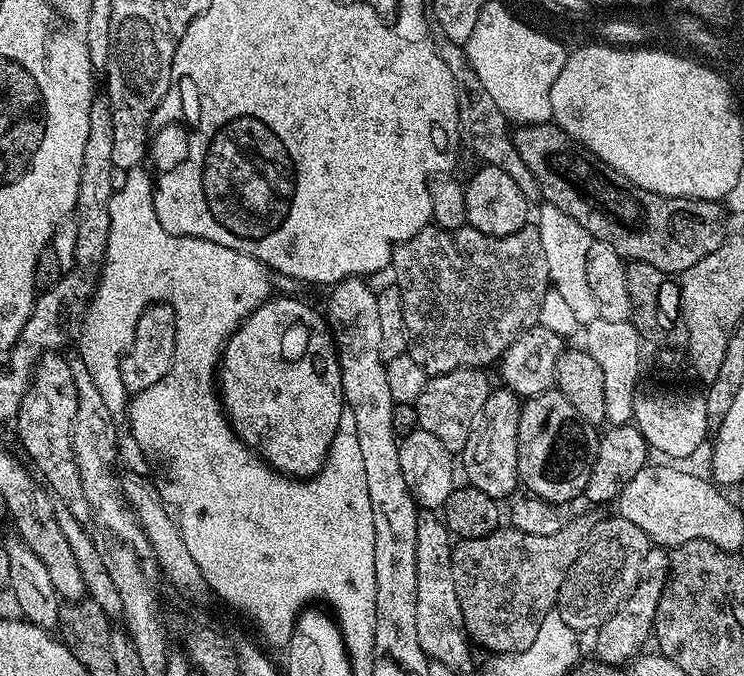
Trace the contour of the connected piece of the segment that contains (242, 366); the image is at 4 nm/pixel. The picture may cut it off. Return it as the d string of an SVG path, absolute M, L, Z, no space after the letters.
M288 294L275 298L255 308L228 337L218 364L218 392L233 432L259 453L269 468L288 478L312 478L324 465L330 446L338 439L340 419L346 416L340 360L321 313L319 316L300 300L291 300L293 297Z

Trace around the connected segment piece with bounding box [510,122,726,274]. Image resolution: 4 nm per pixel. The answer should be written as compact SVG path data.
M555 123L526 124L517 127L510 137L522 162L526 162L530 174L538 182L541 197L578 222L593 240L605 240L610 246L614 246L614 250L618 250L618 254L623 256L625 261L650 262L650 266L658 266L658 270L679 274L690 270L694 262L702 262L706 254L714 254L714 250L718 250L718 246L722 246L726 238L726 212L717 201L692 200L688 196L663 196L639 188L634 182L630 182L630 178L599 160L590 149L560 131Z

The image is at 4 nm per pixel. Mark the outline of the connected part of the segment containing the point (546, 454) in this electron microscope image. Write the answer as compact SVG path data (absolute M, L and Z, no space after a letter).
M558 390L543 392L537 396L527 397L520 405L520 421L518 422L518 474L520 484L531 495L541 496L551 504L564 506L567 500L580 500L586 490L586 482L590 479L590 470L594 470L594 458L598 454L600 436L593 425L586 421L570 406L570 402Z

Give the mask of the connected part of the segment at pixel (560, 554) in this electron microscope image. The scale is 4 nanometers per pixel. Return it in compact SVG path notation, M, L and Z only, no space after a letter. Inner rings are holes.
M576 516L569 524L561 523L558 534L526 534L511 526L501 526L482 538L459 541L452 549L452 569L467 639L473 645L481 644L488 654L526 650L538 638L538 630L549 612L555 609L562 582L570 566L574 566L574 558L578 558L593 523L593 517Z

